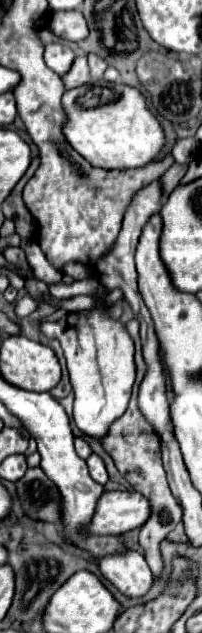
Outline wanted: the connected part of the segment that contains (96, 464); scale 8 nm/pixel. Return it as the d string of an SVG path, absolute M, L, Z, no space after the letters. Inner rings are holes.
M90 454L86 458L86 464L88 464L88 470L90 470L90 476L100 482L100 484L106 484L108 482L108 472L106 472L106 466L102 462L102 458L98 454Z

